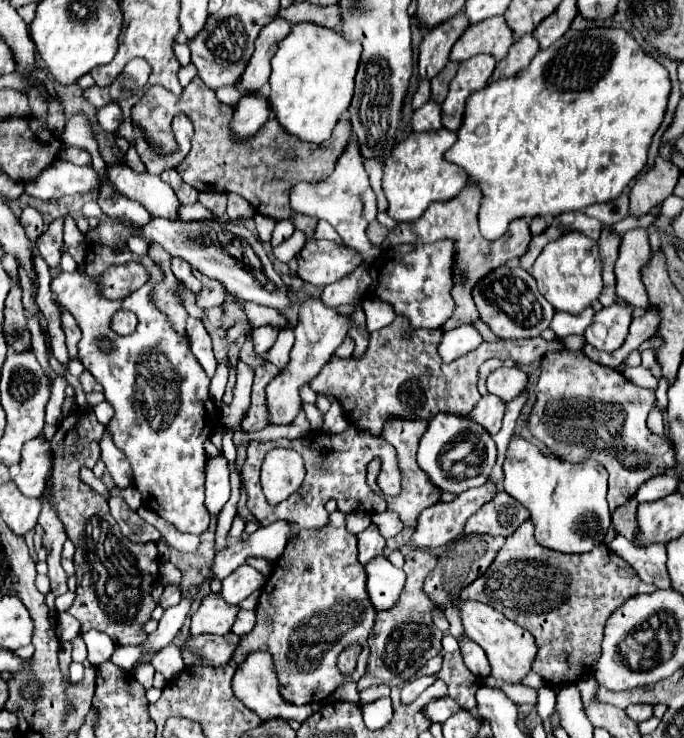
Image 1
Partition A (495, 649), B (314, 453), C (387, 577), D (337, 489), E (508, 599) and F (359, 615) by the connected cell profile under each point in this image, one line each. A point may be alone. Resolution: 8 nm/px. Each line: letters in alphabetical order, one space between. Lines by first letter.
A
B D
C
E
F

